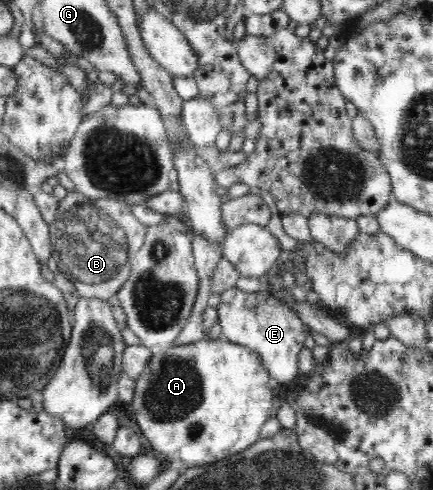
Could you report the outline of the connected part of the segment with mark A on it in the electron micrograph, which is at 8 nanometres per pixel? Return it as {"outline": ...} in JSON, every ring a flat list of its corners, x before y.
{"outline":[[205,337,200,339,200,341,196,341,196,343,190,343,190,345,170,344,170,347,166,349,166,351,159,351,158,353,152,354,146,366,144,373,135,381,134,395,130,404,132,405,134,417,136,417,137,424,144,437,150,441,150,443,146,443,146,445,148,445,148,449,152,449,154,453,162,453,168,461,174,461,174,465,180,465,183,468,188,465,189,468,192,466,203,466,228,457,229,455,234,455,250,447,260,439,262,426,270,419,270,415,272,415,274,395,269,385,269,372,264,368,261,357,255,351,249,349,249,347,244,347,231,341,222,341,221,338,209,339]]}

